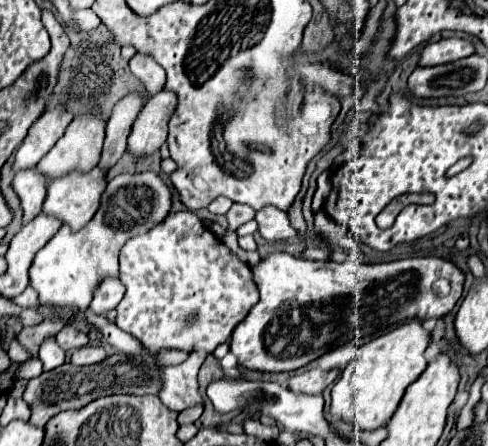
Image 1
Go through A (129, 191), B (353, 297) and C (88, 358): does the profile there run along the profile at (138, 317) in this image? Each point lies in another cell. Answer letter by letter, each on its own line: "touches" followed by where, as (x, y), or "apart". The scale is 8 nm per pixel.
A: touches (134, 236)
B: touches (253, 305)
C: apart

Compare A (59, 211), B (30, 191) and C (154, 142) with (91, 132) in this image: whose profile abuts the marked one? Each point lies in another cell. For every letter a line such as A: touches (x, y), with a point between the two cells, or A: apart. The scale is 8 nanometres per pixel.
A: touches (73, 171)
B: touches (42, 173)
C: apart

